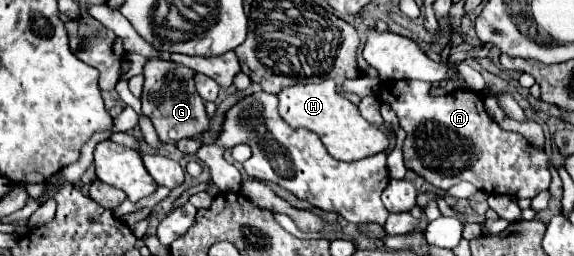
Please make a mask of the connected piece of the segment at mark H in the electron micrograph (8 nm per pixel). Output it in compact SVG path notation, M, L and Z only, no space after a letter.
M325 80L321 84L297 84L279 92L279 114L293 128L307 128L319 134L321 142L329 150L329 154L343 162L355 162L361 158L375 156L379 152L387 152L391 136L369 124L355 104L351 104L339 90L337 84Z

